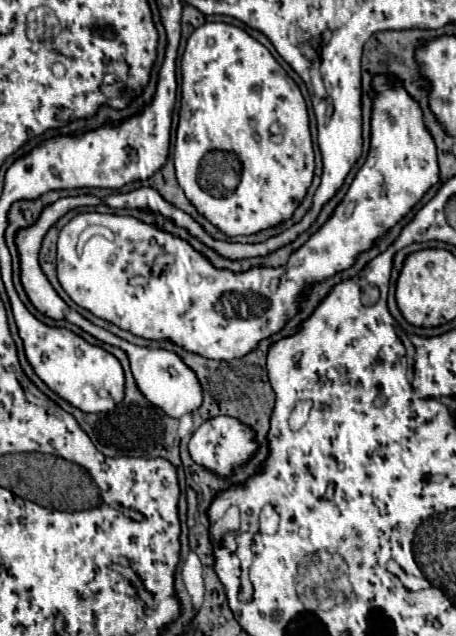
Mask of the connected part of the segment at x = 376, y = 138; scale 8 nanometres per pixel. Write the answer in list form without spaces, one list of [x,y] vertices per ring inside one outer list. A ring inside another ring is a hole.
[[[375,76],[373,90],[377,98],[373,102],[369,156],[333,216],[305,246],[291,254],[285,268],[251,268],[243,274],[217,270],[185,240],[133,216],[87,212],[75,216],[59,232],[59,284],[75,304],[135,336],[151,340],[175,338],[175,344],[185,350],[213,360],[233,360],[249,354],[263,338],[281,332],[287,320],[299,312],[299,300],[307,286],[351,268],[359,254],[371,250],[439,182],[435,142],[423,124],[419,104],[399,84],[391,88],[385,76]],[[89,224],[105,226],[115,234],[117,248],[111,264],[105,264],[107,255],[106,259],[92,259],[90,266],[81,264],[77,238]]]

